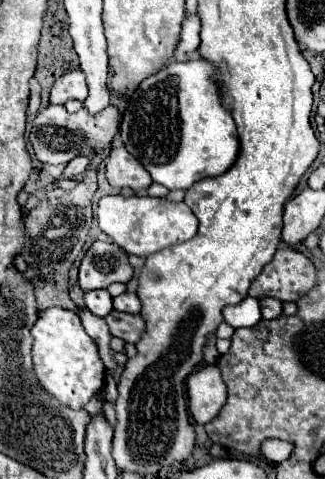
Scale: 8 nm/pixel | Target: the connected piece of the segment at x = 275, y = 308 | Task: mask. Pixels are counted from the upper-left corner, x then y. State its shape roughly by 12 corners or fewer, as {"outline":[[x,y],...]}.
{"outline":[[260,299],[262,319],[276,319],[282,315],[278,299]]}

